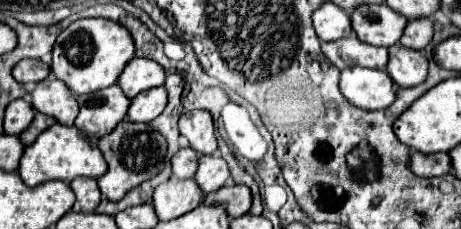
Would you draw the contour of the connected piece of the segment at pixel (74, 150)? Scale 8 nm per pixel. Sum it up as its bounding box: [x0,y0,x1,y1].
[18,125,108,187]

